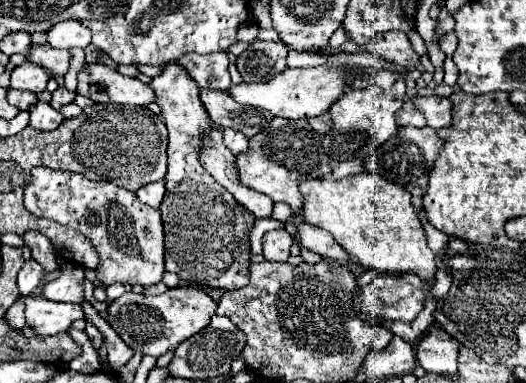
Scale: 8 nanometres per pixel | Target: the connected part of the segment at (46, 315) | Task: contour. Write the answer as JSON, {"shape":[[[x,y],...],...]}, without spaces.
{"shape":[[[43,296],[25,298],[25,318],[27,324],[39,336],[53,336],[71,328],[75,320],[85,320],[85,312],[81,312],[79,304],[53,302]]]}

